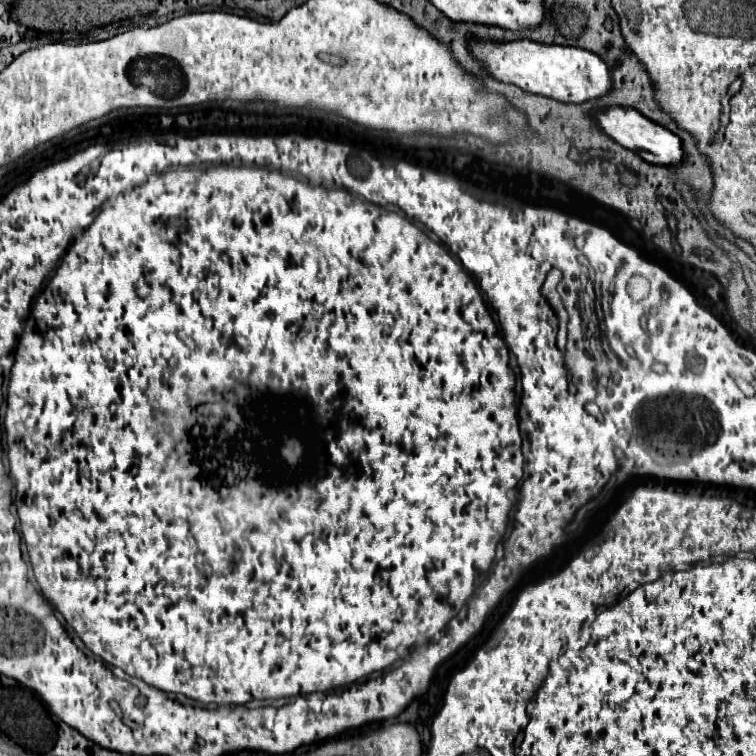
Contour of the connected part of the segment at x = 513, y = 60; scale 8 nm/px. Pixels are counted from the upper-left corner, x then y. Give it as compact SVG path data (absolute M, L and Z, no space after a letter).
M532 39L504 43L470 41L472 53L486 65L488 73L504 83L514 83L528 93L552 97L562 103L584 103L608 95L614 89L608 65L592 51L564 45L544 45Z

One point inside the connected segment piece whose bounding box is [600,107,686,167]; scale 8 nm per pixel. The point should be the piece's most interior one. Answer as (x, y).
(653, 143)

